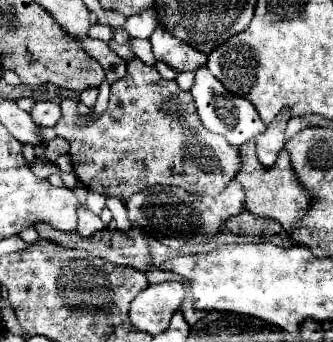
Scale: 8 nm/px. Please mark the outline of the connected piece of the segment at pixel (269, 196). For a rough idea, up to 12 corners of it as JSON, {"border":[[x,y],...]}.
{"border":[[254,143],[242,149],[236,181],[246,209],[296,229],[312,195],[290,157],[264,169]]}

